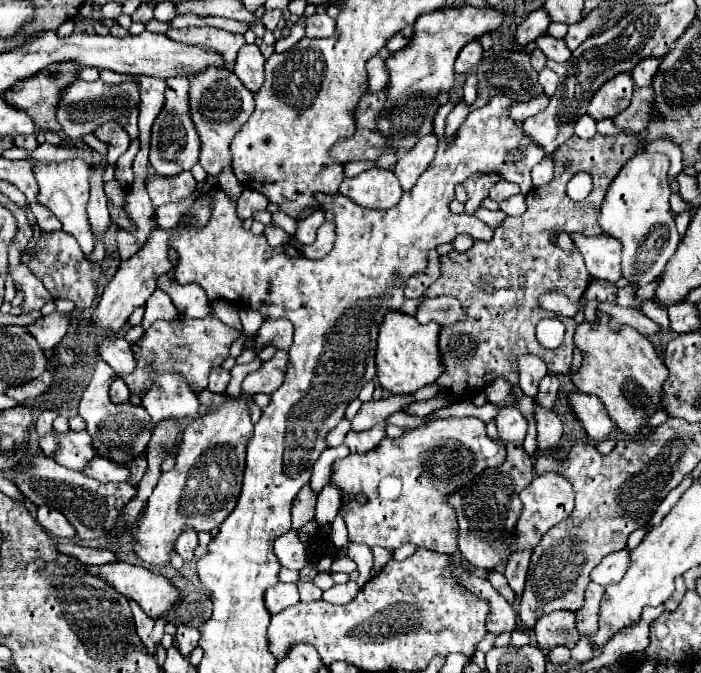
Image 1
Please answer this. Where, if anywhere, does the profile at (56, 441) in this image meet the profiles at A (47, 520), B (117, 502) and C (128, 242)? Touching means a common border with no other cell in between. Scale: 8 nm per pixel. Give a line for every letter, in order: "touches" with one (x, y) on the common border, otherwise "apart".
A: apart
B: touches (58, 462)
C: apart

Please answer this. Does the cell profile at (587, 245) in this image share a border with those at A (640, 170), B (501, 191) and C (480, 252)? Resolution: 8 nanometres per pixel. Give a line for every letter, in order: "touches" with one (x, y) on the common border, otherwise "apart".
A: touches (621, 249)
B: apart
C: touches (586, 235)

